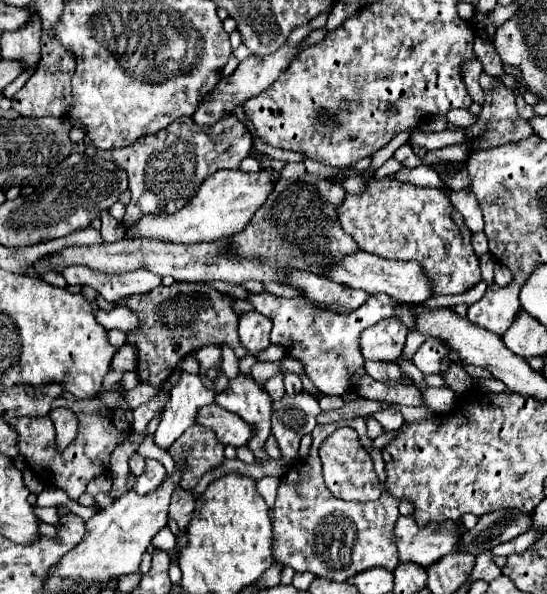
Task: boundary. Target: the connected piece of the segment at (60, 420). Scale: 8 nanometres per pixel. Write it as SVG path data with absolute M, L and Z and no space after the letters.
M59 407L49 413L56 431L56 451L64 451L78 435L78 419L66 407Z

